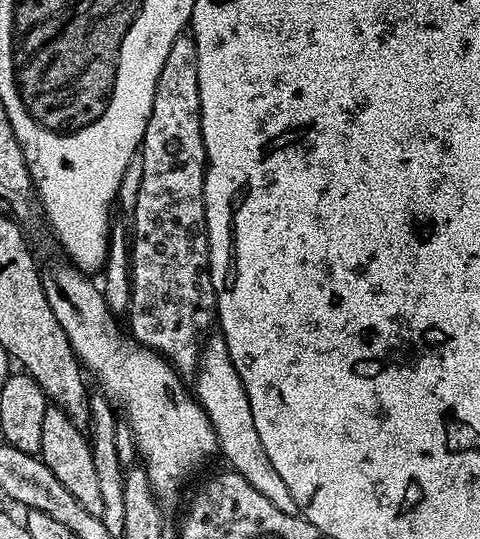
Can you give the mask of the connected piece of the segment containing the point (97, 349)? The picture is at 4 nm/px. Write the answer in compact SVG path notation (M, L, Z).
M51 247L38 252L40 281L42 290L46 290L46 302L50 302L58 326L66 330L66 338L81 365L96 375L99 391L122 416L124 411L123 419L130 430L134 430L139 459L144 459L149 486L161 501L172 500L187 482L188 475L198 471L212 455L217 455L214 426L200 401L189 389L188 392L184 389L185 381L180 373L164 357L129 338L122 324L120 329L116 321L119 319L109 310L97 281L95 284L89 273L77 268L59 247Z

